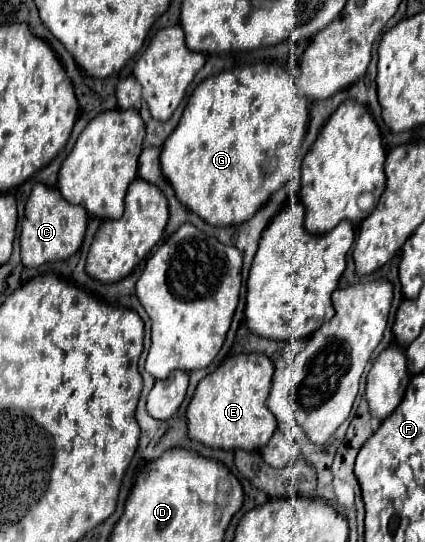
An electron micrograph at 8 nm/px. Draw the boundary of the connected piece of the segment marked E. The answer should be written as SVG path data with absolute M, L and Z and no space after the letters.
M241 353L225 359L225 363L209 373L197 387L189 407L187 425L189 439L213 447L213 449L243 449L259 451L269 443L273 431L277 429L277 419L267 407L267 397L271 389L273 363L259 353Z

